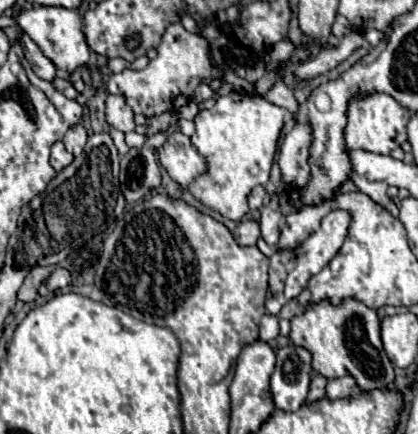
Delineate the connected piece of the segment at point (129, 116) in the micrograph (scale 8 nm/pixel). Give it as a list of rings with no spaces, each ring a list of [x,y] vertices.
[[[108,95],[108,99],[106,99],[106,121],[124,133],[130,133],[136,129],[134,111],[130,109],[130,105],[126,105],[126,99],[122,95]]]

